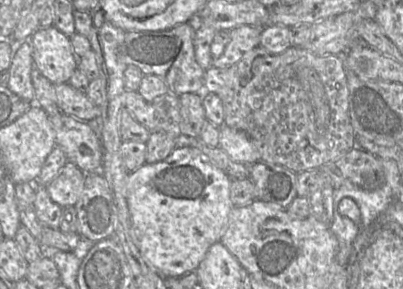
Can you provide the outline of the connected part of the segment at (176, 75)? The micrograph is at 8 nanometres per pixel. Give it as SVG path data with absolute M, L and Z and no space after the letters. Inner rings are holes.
M194 20L182 23L168 30L134 31L123 30L120 43L120 61L126 66L137 67L142 74L162 78L169 93L180 96L185 93L203 93L205 70L198 64L194 50Z

